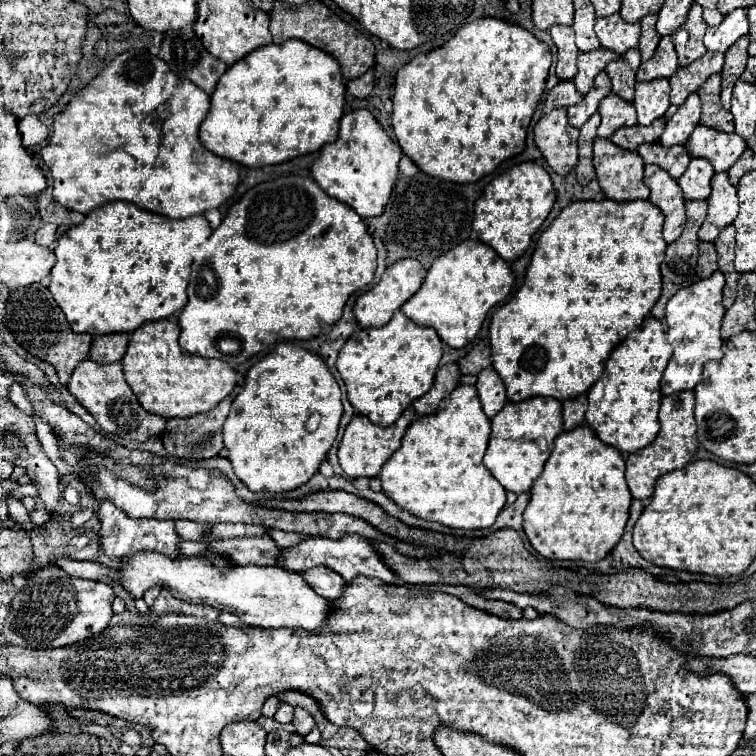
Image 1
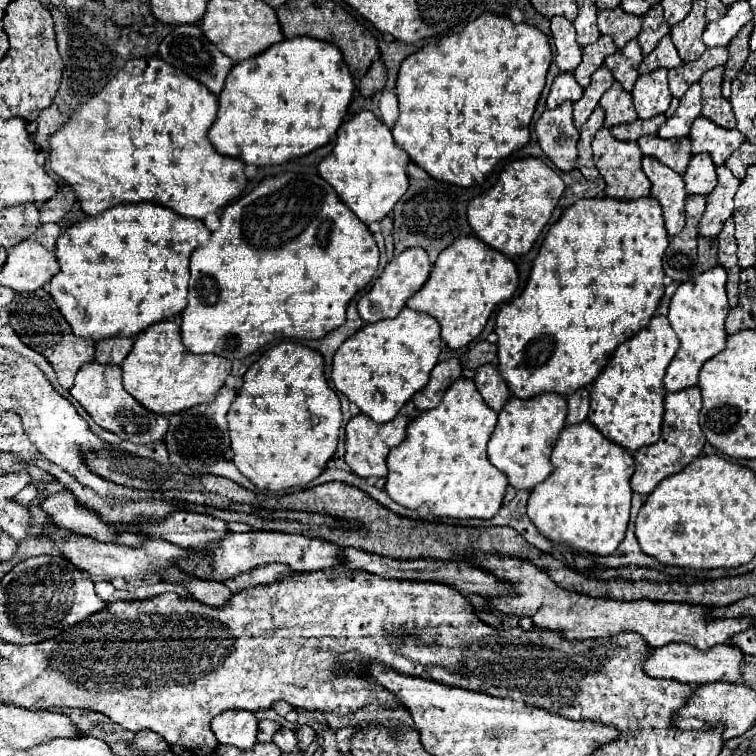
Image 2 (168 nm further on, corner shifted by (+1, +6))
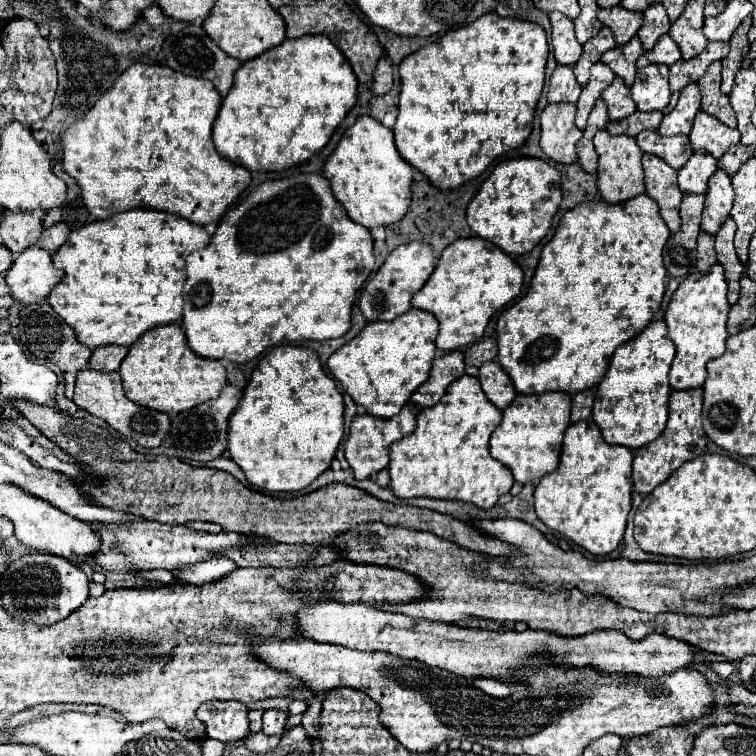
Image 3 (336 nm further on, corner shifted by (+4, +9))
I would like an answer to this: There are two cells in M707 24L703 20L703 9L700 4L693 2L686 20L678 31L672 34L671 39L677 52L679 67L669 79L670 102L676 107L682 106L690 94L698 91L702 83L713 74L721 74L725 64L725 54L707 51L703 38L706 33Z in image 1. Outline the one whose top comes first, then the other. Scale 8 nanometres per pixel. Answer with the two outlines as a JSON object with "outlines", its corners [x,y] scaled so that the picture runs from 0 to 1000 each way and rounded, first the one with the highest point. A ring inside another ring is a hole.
{"outlines":[[[[917,3],[905,32],[888,48],[896,69],[898,89],[914,85],[934,71],[935,63],[930,54],[934,38],[930,12],[926,5]]],[[[935,67],[923,79],[897,89],[885,104],[886,135],[894,142],[902,140],[913,124],[923,120],[929,110],[943,98],[954,98],[959,85],[959,71]]]]}

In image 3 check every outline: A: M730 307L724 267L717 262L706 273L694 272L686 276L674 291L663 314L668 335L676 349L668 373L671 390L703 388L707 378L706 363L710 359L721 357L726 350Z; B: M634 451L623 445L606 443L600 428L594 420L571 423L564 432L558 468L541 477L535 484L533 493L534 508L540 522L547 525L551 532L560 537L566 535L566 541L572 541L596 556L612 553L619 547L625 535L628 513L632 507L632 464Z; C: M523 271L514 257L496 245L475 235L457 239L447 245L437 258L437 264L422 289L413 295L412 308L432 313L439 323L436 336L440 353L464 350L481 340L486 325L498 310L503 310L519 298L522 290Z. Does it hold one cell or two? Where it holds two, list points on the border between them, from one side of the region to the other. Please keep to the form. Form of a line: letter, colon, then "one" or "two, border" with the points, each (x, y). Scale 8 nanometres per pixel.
A: one
B: one
C: one

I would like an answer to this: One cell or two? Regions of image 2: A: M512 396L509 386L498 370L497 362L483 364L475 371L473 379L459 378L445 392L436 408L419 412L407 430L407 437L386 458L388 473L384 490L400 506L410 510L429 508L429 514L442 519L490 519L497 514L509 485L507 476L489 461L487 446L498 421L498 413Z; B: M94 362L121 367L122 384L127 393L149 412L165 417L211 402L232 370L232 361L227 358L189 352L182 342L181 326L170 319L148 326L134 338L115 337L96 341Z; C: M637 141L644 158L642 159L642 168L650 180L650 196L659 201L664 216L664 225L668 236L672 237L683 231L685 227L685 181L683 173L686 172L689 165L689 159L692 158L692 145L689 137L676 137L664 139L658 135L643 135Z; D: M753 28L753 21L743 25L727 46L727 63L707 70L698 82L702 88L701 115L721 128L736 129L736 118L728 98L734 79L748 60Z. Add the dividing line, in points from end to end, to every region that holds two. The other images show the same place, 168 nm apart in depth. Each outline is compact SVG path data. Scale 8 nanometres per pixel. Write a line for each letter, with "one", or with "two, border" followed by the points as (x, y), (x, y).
A: two, border (472, 379), (484, 401), (494, 411), (498, 412)
B: two, border (134, 338), (132, 347), (120, 366)
C: two, border (644, 156), (651, 155), (681, 175)
D: two, border (724, 65), (721, 94), (727, 99)

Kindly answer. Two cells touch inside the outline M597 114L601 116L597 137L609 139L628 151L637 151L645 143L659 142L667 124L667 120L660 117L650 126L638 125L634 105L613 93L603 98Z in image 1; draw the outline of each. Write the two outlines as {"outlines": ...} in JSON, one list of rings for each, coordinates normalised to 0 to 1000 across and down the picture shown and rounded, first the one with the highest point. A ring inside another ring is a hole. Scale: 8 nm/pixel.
{"outlines":[[[[807,123],[794,135],[790,151],[795,153],[790,181],[807,184],[817,169],[840,167],[843,149],[839,139],[823,131],[820,126]]],[[[873,155],[865,159],[860,167],[841,164],[840,167],[817,169],[807,180],[806,185],[819,196],[831,200],[843,200],[849,190],[872,188],[881,164],[882,159],[878,155]]]]}

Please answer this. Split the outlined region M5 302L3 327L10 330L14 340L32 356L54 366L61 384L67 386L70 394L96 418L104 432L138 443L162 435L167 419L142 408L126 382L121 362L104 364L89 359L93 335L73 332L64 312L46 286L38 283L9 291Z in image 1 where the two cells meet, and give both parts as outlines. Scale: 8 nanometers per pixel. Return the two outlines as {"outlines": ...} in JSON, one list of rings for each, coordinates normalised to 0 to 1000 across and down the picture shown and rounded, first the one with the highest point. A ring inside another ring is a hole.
{"outlines":[[[[53,374],[12,385],[7,399],[8,415],[3,421],[4,433],[13,437],[19,450],[42,471],[69,481],[77,492],[81,508],[87,509],[103,480],[118,474],[123,443],[97,439],[66,384]]],[[[114,474],[103,480],[101,488],[95,491],[86,511],[93,521],[98,522],[108,533],[108,537],[127,553],[138,571],[185,586],[200,578],[213,577],[217,565],[220,565],[221,554],[188,540],[177,517],[167,505],[160,479],[138,481]]]]}

